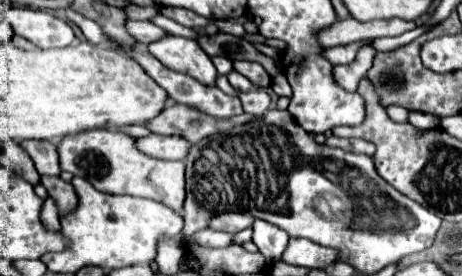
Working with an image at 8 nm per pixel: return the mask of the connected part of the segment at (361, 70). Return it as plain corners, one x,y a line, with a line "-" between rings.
366,43
360,47
356,59
350,63
350,65
338,65
336,67
336,77
338,77
338,83
344,87
344,89
350,89
350,91
356,91
358,83
366,77
368,69
372,67
372,59
378,51
372,47
372,43

